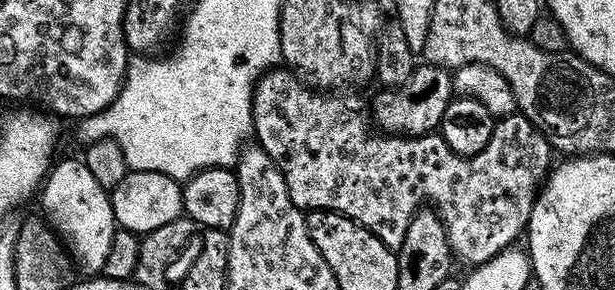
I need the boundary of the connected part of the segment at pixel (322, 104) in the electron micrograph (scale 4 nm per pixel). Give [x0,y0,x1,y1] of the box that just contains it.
[253,69,551,265]

